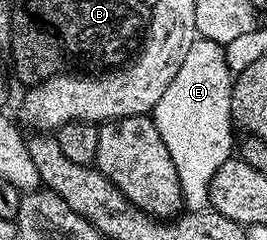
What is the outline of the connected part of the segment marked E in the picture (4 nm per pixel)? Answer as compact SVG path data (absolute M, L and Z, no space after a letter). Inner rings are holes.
M199 36L155 105L155 127L161 132L161 140L165 140L165 148L169 148L169 156L173 156L173 168L177 168L177 180L181 180L183 205L188 211L210 207L213 176L217 176L217 168L231 159L236 149L231 117L232 85L233 75L227 67L223 46Z

